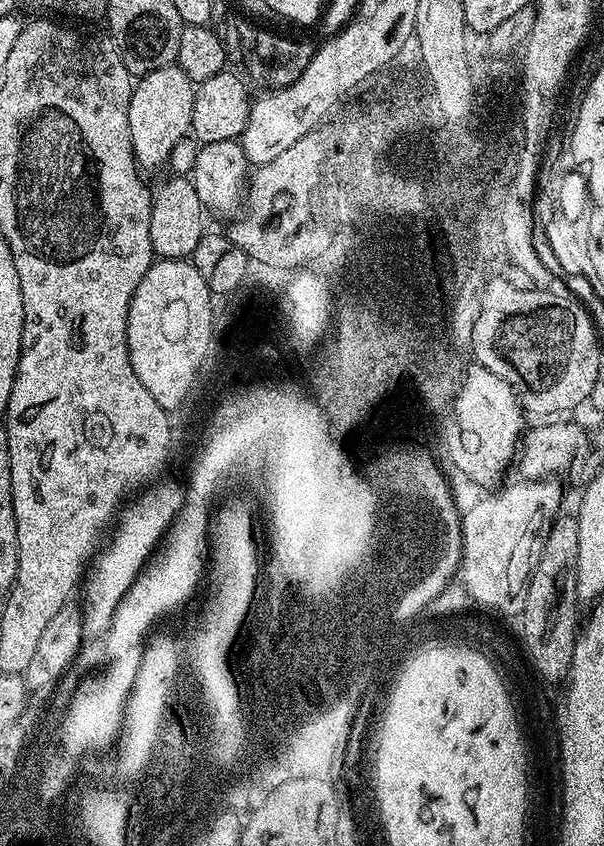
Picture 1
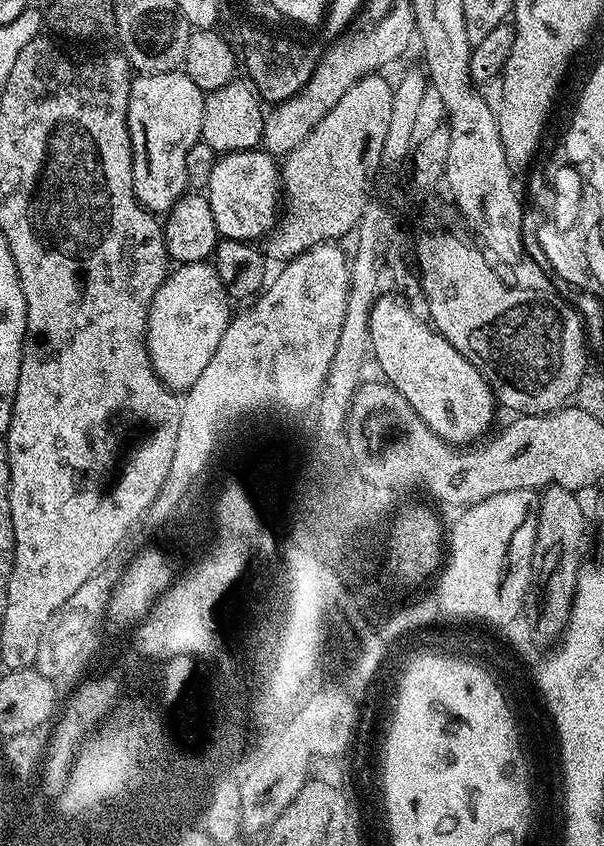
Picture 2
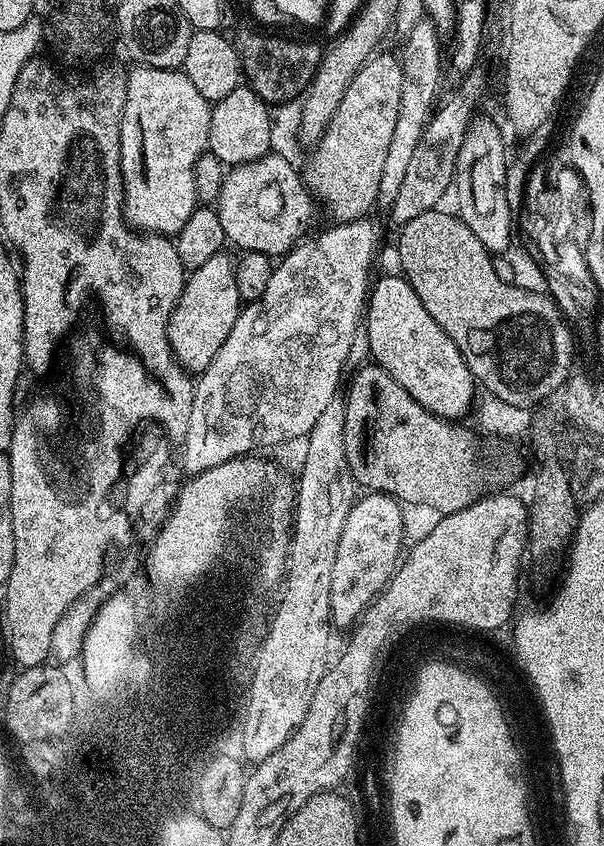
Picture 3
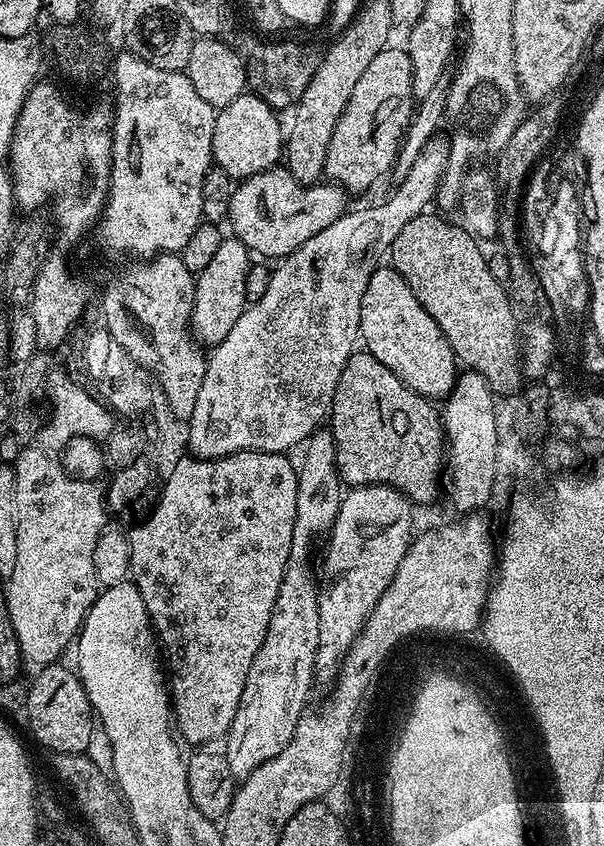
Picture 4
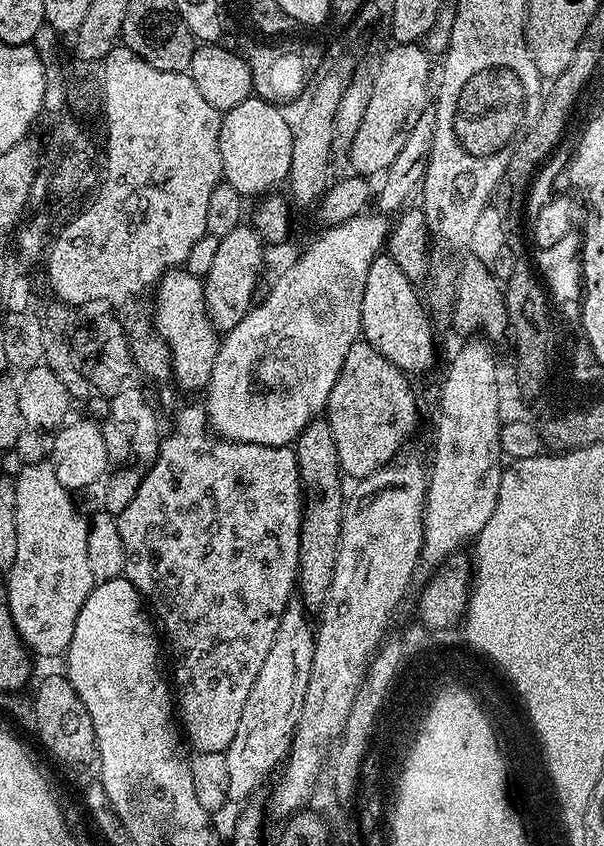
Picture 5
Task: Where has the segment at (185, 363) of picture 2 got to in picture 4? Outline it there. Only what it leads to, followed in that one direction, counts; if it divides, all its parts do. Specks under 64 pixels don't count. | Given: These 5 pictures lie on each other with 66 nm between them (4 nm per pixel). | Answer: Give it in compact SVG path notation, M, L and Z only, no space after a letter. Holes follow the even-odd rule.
M225 238L222 246L218 246L218 254L214 254L214 258L210 258L210 263L196 276L190 331L201 345L215 346L223 342L249 305L246 292L250 267L248 258L250 251L243 242L235 238Z

